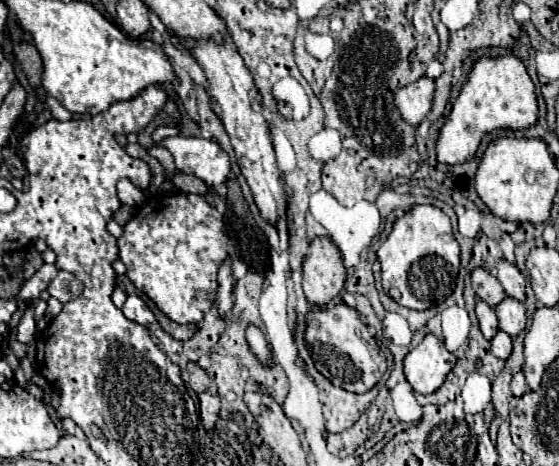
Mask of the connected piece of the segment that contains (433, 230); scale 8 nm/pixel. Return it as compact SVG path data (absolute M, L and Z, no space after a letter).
M415 205L395 221L393 231L377 251L381 261L383 291L407 309L425 311L443 303L455 289L459 273L459 243L453 237L449 217L433 205Z

